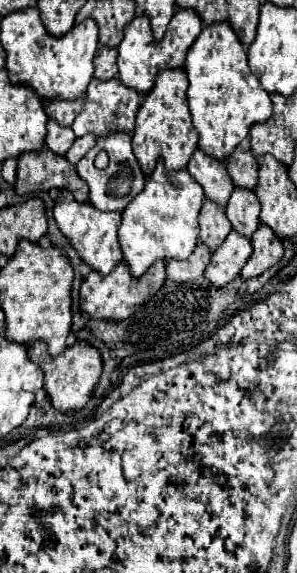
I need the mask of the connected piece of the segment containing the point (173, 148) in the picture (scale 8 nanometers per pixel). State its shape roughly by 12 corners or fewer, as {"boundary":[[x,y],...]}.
{"boundary":[[182,69],[160,71],[138,109],[132,149],[186,169],[198,135]]}

